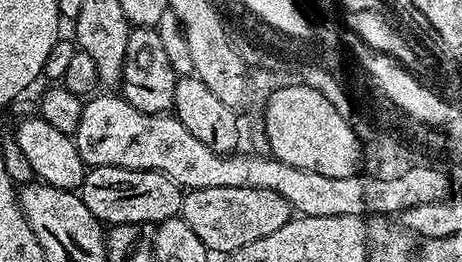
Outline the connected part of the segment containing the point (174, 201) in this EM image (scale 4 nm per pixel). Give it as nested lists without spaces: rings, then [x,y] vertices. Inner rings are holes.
[[[93,167],[85,170],[78,194],[86,209],[90,209],[90,213],[94,213],[94,217],[104,225],[159,225],[162,221],[177,218],[181,214],[185,196],[182,188],[162,173],[121,167]]]

